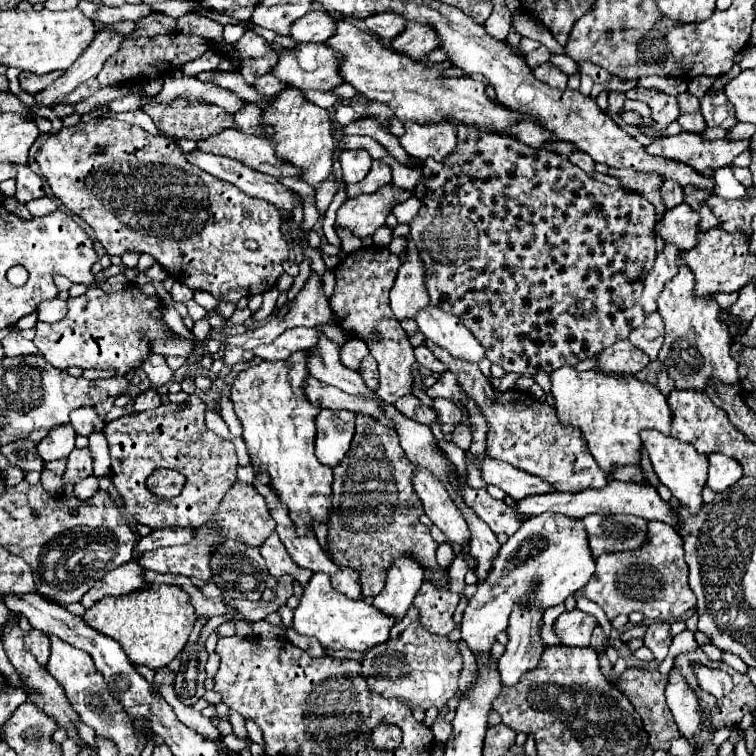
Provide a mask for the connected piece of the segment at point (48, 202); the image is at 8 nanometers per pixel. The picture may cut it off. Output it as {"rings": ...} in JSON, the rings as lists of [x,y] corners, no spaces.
{"rings":[[[43,196],[43,198],[39,198],[37,202],[29,202],[27,208],[29,208],[29,212],[31,212],[33,216],[45,216],[45,214],[55,212],[55,210],[57,210],[57,204],[55,204],[51,198]]]}

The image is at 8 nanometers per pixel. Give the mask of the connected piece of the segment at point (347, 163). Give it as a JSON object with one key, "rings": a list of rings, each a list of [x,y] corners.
{"rings":[[[359,148],[359,150],[343,150],[339,162],[343,168],[343,180],[347,184],[353,184],[353,182],[361,182],[367,176],[373,158],[369,156],[367,150]]]}

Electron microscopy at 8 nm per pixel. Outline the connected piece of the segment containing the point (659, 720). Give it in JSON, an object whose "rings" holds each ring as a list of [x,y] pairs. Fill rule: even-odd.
{"rings":[[[627,668],[621,676],[621,680],[615,684],[617,688],[623,690],[623,694],[627,694],[629,702],[635,706],[635,710],[641,714],[645,730],[649,732],[649,744],[653,744],[655,750],[669,750],[671,740],[681,738],[671,712],[667,710],[665,704],[665,686],[667,686],[667,676],[659,674],[657,670],[649,672],[649,670],[637,670],[637,668]]]}

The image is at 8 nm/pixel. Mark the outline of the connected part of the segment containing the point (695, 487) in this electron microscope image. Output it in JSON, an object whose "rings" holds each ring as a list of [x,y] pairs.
{"rings":[[[643,430],[641,442],[651,458],[651,464],[653,464],[655,474],[659,476],[659,482],[665,484],[683,506],[687,506],[691,512],[697,512],[699,506],[703,506],[701,490],[707,482],[707,456],[699,454],[691,444],[679,442],[677,438],[665,436],[655,430]]]}

